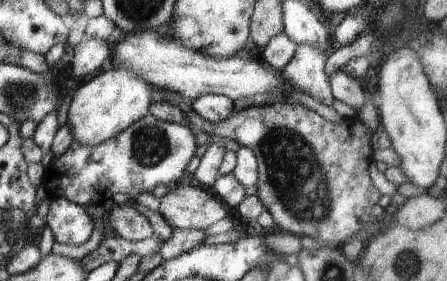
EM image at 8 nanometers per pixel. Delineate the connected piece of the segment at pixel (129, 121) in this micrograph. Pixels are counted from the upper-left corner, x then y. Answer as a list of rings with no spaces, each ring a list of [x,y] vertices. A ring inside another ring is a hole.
[[[113,67],[90,79],[72,96],[67,123],[71,125],[74,142],[98,146],[110,140],[150,113],[155,88],[128,68]]]

